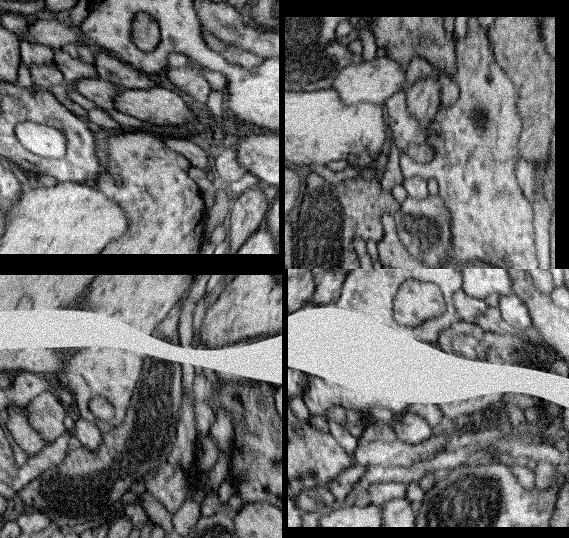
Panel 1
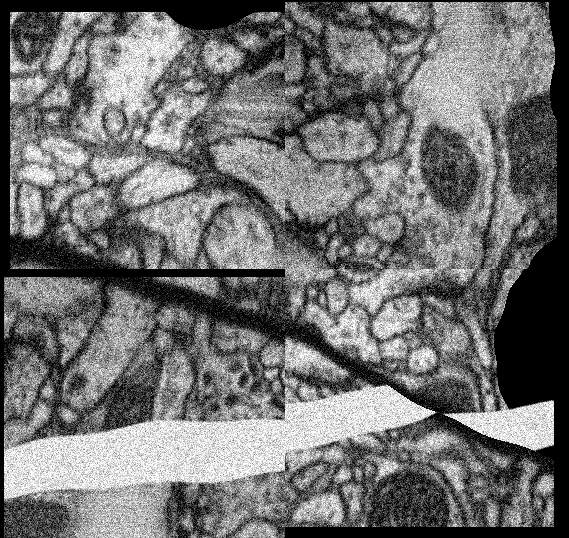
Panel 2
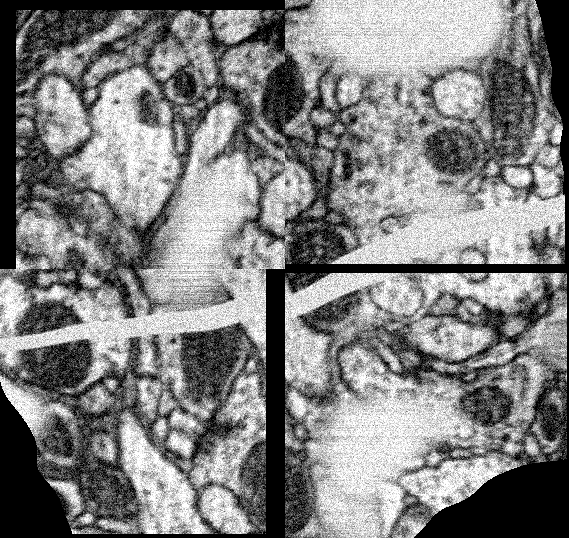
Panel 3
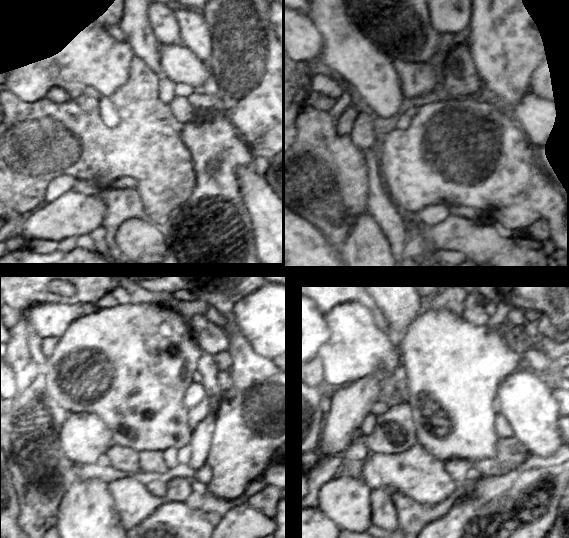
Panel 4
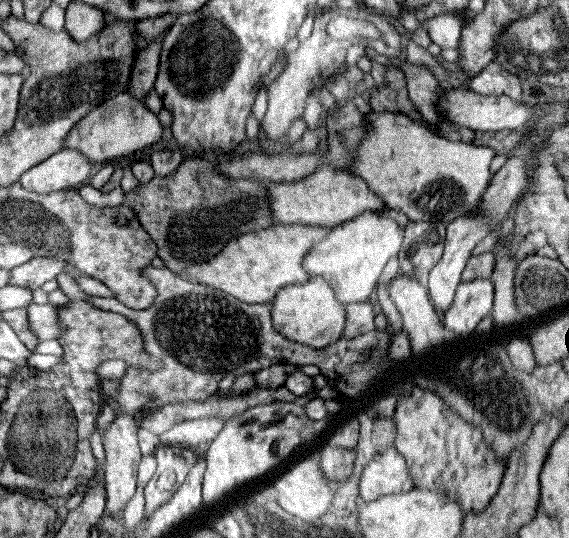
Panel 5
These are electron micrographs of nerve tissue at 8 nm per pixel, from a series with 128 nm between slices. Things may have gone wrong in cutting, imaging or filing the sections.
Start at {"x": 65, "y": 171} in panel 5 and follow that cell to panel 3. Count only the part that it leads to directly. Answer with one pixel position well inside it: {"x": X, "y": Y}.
{"x": 220, "y": 506}

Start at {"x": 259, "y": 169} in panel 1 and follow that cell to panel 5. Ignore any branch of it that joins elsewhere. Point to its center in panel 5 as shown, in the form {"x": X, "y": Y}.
{"x": 355, "y": 259}

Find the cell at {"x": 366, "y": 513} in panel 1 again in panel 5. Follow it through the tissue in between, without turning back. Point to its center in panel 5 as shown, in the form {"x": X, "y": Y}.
{"x": 387, "y": 474}

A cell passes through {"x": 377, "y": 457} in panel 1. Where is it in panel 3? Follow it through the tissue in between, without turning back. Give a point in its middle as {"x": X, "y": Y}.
{"x": 349, "y": 87}

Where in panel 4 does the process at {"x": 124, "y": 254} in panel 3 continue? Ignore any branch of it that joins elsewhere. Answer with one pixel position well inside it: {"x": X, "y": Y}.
{"x": 452, "y": 299}

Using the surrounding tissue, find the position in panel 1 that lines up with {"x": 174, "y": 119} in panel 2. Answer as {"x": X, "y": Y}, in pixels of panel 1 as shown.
{"x": 210, "y": 48}

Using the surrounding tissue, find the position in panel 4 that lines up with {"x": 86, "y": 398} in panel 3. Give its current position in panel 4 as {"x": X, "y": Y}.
{"x": 423, "y": 103}

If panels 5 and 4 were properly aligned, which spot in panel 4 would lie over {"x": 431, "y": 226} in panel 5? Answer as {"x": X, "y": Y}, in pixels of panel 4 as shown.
{"x": 407, "y": 436}

